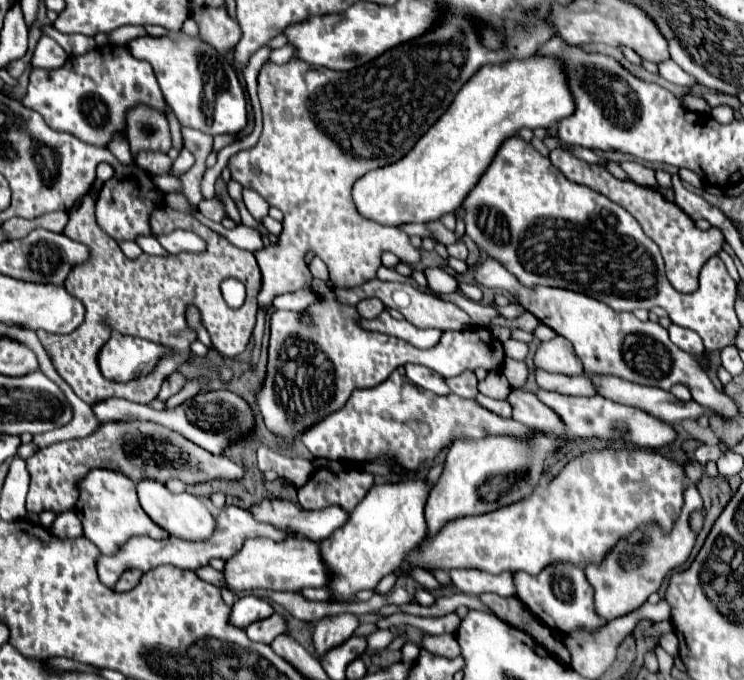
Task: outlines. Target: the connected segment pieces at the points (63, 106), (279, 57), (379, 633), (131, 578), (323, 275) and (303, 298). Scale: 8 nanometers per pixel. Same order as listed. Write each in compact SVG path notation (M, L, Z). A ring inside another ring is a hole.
M106 45L84 55L68 57L58 69L34 67L22 103L38 111L52 129L68 131L98 147L106 147L114 131L126 129L126 111L136 103L146 103L160 111L166 107L150 63L134 59L126 45Z
M284 45L282 49L274 49L270 55L270 59L274 63L286 63L286 61L290 61L290 57L294 57L294 47L290 47L290 45Z
M377 630L368 637L368 646L373 650L381 650L386 648L398 635L390 630Z
M124 571L122 579L116 583L114 591L130 591L130 589L134 589L138 585L140 577L142 577L140 571Z
M314 257L312 263L308 265L310 267L310 273L312 277L318 277L318 279L328 279L328 267L324 265L324 261L320 257Z
M306 287L302 291L294 291L294 293L286 293L286 295L280 295L276 297L272 303L274 303L274 309L292 309L292 311L304 311L308 309L312 303L318 301L318 295Z

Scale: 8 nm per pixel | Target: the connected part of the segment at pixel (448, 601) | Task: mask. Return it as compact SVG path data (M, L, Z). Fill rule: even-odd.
M454 593L454 595L448 595L448 597L438 597L436 603L432 606L422 606L416 602L401 606L387 605L380 610L380 613L383 616L405 612L419 617L442 617L442 615L458 609L460 605L468 605L470 609L484 609L486 611L486 607L480 605L478 597L470 597L470 595L464 595L464 593Z

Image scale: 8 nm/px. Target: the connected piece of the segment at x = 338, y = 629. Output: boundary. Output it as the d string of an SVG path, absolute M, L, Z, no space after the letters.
M350 613L320 619L312 635L316 659L322 659L330 649L342 645L348 637L352 637L356 627L358 627L358 619Z

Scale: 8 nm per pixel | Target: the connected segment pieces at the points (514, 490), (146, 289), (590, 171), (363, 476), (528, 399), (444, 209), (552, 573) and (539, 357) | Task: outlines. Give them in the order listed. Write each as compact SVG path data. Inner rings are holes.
M546 433L530 441L518 441L512 437L488 437L478 441L456 439L448 449L442 475L426 501L426 535L434 535L434 531L444 527L450 519L490 513L526 497L544 471L546 453L556 449L560 441L562 439L550 439Z
M90 191L74 209L70 209L70 221L64 227L66 237L90 247L88 261L74 265L64 281L66 291L70 295L76 295L76 299L84 303L86 319L76 331L68 335L50 335L50 333L38 335L42 347L52 359L54 369L74 389L74 393L86 403L94 403L106 397L124 397L128 401L144 401L144 403L154 399L160 391L162 381L174 371L178 371L190 359L190 345L198 339L196 331L190 329L186 321L186 309L190 305L200 311L202 325L210 333L212 345L224 357L236 357L238 353L242 353L256 325L258 291L262 283L260 279L262 273L254 255L250 251L238 249L226 237L202 225L192 215L162 205L154 211L150 219L150 225L156 231L156 235L166 235L172 233L174 229L188 229L206 239L208 249L200 255L178 253L168 255L168 259L143 253L136 261L132 261L122 253L122 249L114 239L110 239L108 235L104 235L104 231L100 231L94 219L94 203L96 191ZM228 277L236 277L246 285L246 301L238 309L228 307L220 293L220 283ZM112 331L154 341L170 349L170 353L158 361L156 369L150 371L150 375L142 375L138 379L132 379L130 383L106 379L98 371L98 351L110 339Z
M554 149L550 151L550 161L554 167L558 167L570 181L576 181L580 185L586 185L606 197L610 197L610 201L622 205L630 215L634 215L638 219L638 223L642 225L644 233L660 247L664 263L666 263L666 275L668 281L680 291L680 293L692 293L698 287L698 273L702 269L702 265L718 255L724 245L726 239L722 235L722 231L718 227L710 227L708 231L702 231L694 225L694 221L672 201L668 201L658 189L640 185L636 181L622 181L616 179L614 175L610 175L604 167L600 165L590 165L586 161L576 159L572 153L562 151L562 149Z
M316 469L308 483L298 487L298 501L302 509L322 509L330 505L340 505L352 511L372 487L372 475L366 471L346 469L332 475L326 469Z
M512 389L508 395L508 401L514 409L512 417L524 423L526 427L538 427L558 437L566 435L566 427L562 427L562 419L558 419L558 415L550 411L550 407L544 407L544 403L534 393Z
M528 57L510 61L504 65L484 65L454 97L454 103L448 107L446 115L422 135L422 139L406 153L398 163L374 169L366 173L358 183L354 183L354 203L360 215L372 219L380 225L400 225L400 223L426 223L436 221L444 213L456 211L466 195L474 189L474 183L486 173L486 167L494 161L498 153L498 145L504 139L516 135L520 129L538 129L538 127L554 127L560 119L574 111L574 101L568 91L564 73L560 63L554 57Z
M550 565L540 575L530 575L524 571L514 573L516 583L516 595L526 603L526 607L550 629L558 633L570 633L578 627L586 627L588 631L594 631L602 627L606 621L600 619L594 613L594 599L592 599L592 587L586 581L586 575L582 569L572 565Z
M556 335L552 341L546 341L538 347L534 355L534 363L538 369L550 371L550 373L562 373L562 375L582 375L584 367L574 355L572 343Z

